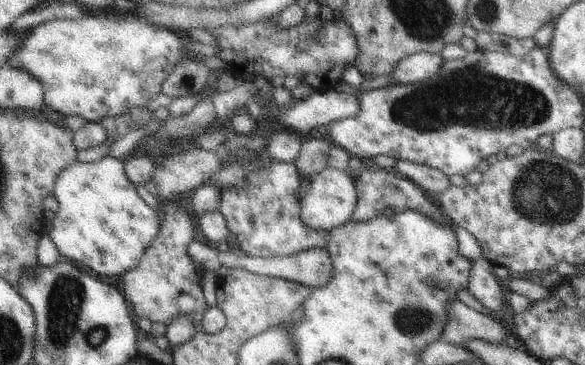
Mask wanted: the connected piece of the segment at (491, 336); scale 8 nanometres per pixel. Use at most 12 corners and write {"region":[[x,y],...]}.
{"region":[[458,299],[448,308],[441,340],[502,345],[500,322]]}

